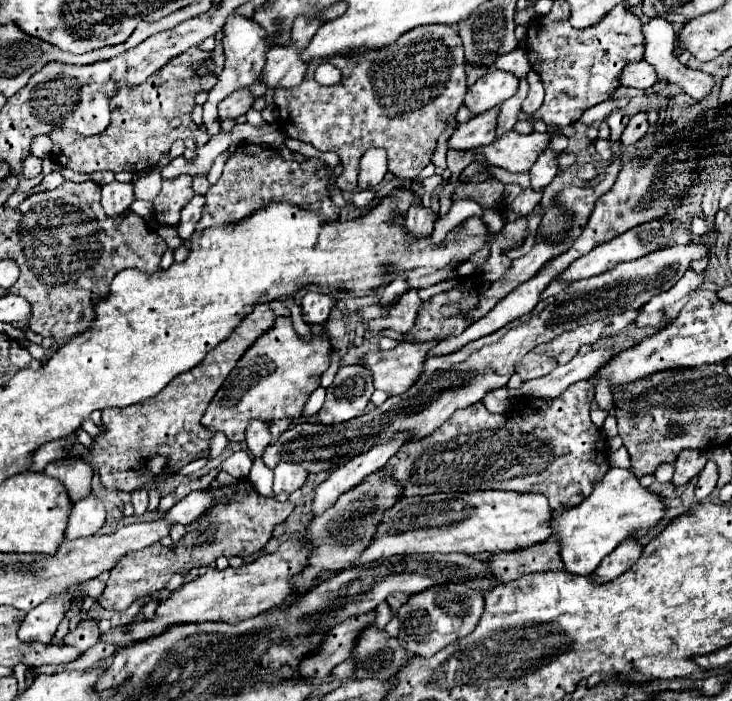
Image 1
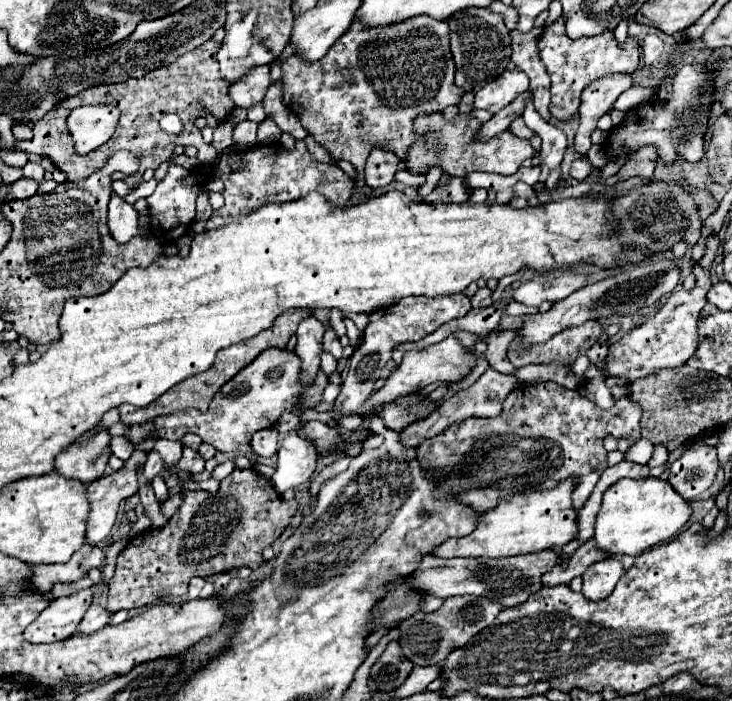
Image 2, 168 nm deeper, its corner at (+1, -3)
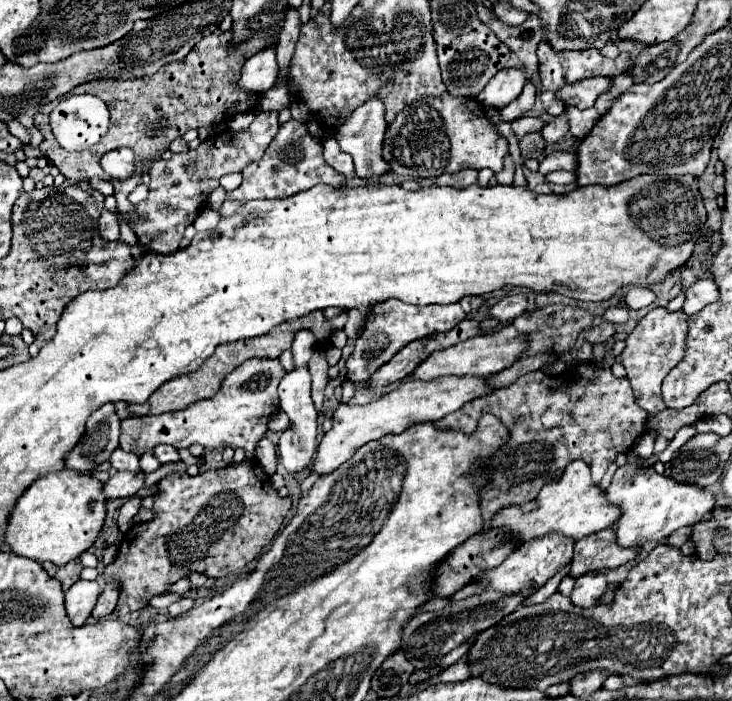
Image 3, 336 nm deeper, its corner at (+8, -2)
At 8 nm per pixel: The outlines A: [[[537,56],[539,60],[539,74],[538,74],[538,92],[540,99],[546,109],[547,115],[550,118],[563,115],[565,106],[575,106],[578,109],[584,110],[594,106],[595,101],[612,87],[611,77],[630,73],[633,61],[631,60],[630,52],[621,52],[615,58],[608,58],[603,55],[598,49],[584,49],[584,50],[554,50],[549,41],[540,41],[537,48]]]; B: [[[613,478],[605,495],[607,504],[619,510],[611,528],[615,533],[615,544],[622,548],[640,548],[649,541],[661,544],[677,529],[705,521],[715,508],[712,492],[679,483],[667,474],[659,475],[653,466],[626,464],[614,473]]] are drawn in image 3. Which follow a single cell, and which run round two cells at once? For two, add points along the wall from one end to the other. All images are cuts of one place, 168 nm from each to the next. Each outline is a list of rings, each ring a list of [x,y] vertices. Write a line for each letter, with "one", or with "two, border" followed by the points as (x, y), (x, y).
A: two, border (610, 77), (596, 75), (583, 77), (567, 83), (556, 95), (565, 105)
B: one

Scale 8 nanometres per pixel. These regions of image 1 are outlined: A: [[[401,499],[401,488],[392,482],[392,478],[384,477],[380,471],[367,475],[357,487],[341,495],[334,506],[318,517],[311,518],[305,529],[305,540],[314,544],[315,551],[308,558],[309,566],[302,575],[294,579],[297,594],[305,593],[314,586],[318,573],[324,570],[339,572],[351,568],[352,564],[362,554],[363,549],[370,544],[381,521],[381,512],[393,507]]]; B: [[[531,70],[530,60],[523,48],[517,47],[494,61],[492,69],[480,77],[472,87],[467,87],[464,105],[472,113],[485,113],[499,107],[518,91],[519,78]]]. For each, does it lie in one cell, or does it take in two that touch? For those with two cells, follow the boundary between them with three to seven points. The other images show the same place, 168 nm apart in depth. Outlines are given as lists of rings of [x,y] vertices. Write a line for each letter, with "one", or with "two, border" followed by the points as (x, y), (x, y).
A: one
B: two, border (492, 69), (505, 70), (519, 77)

